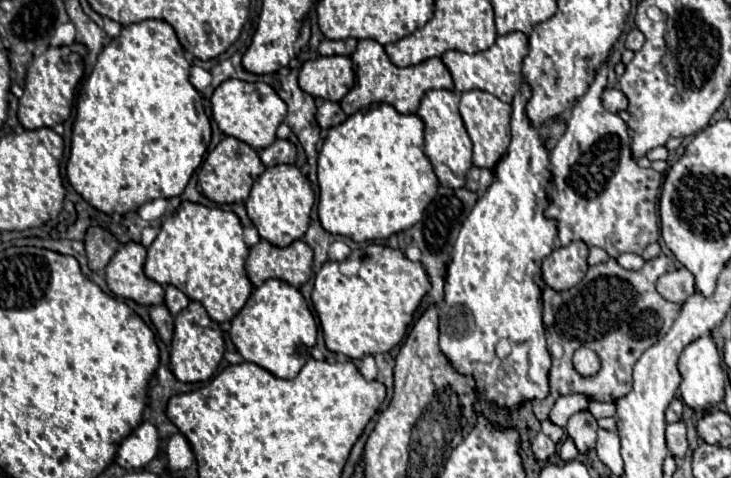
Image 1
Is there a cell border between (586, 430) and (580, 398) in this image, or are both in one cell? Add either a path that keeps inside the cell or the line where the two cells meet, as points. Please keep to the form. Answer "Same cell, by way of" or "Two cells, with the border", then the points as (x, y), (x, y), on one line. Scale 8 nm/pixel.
Two cells, with the border (565, 428), (568, 424), (569, 418), (574, 413), (577, 413), (581, 410), (586, 410), (588, 408)

